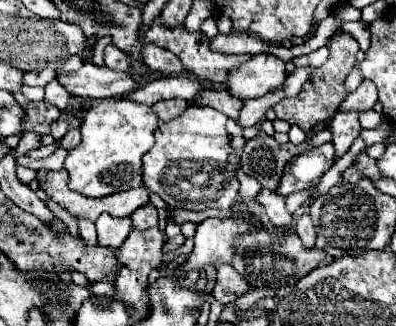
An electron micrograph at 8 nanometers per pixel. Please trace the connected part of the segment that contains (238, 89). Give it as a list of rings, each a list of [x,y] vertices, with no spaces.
[[[255,55],[227,73],[227,91],[237,99],[263,97],[285,79],[285,63],[273,55]]]

